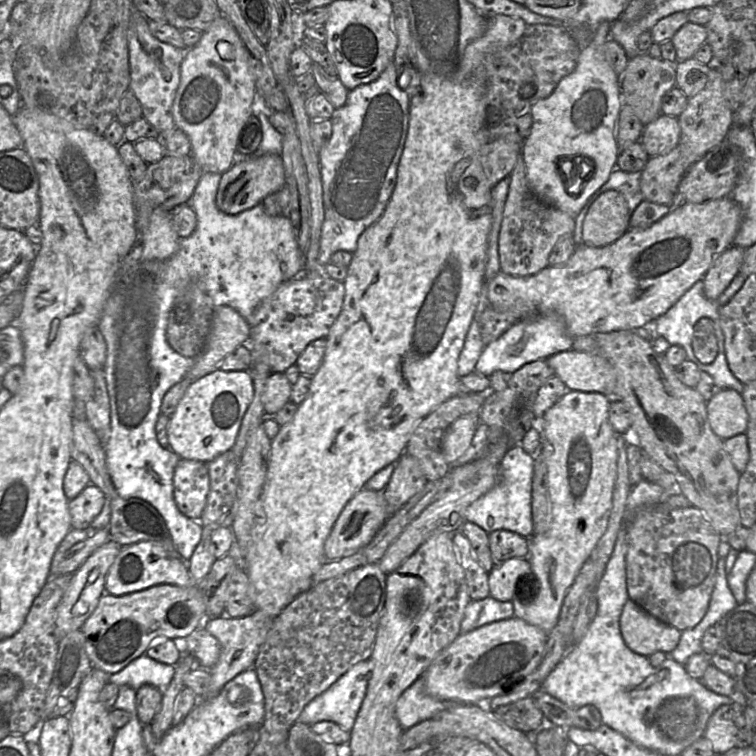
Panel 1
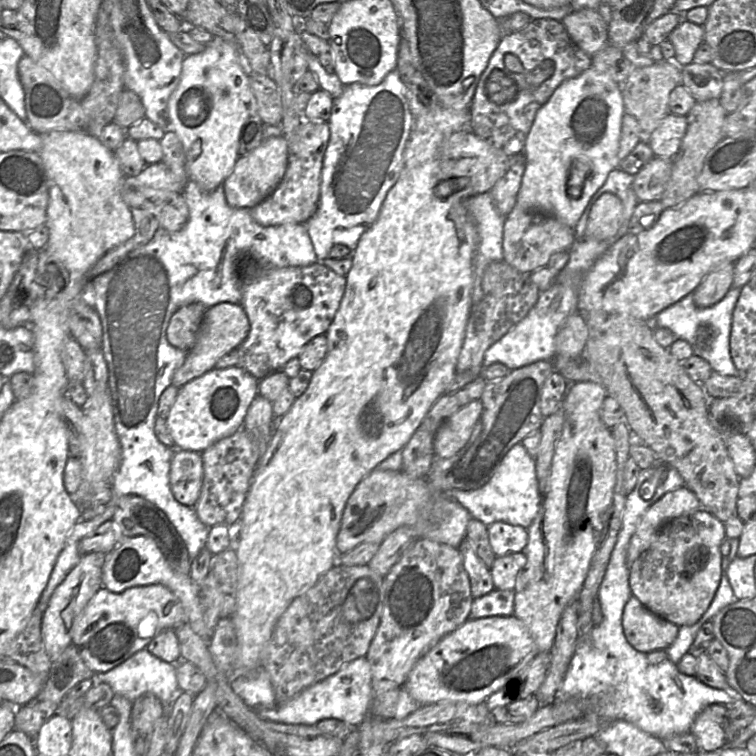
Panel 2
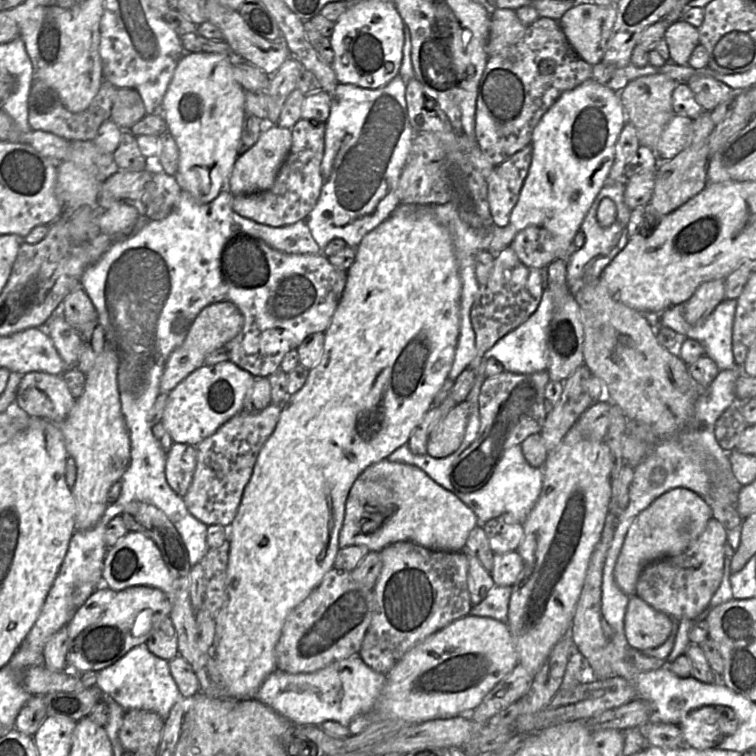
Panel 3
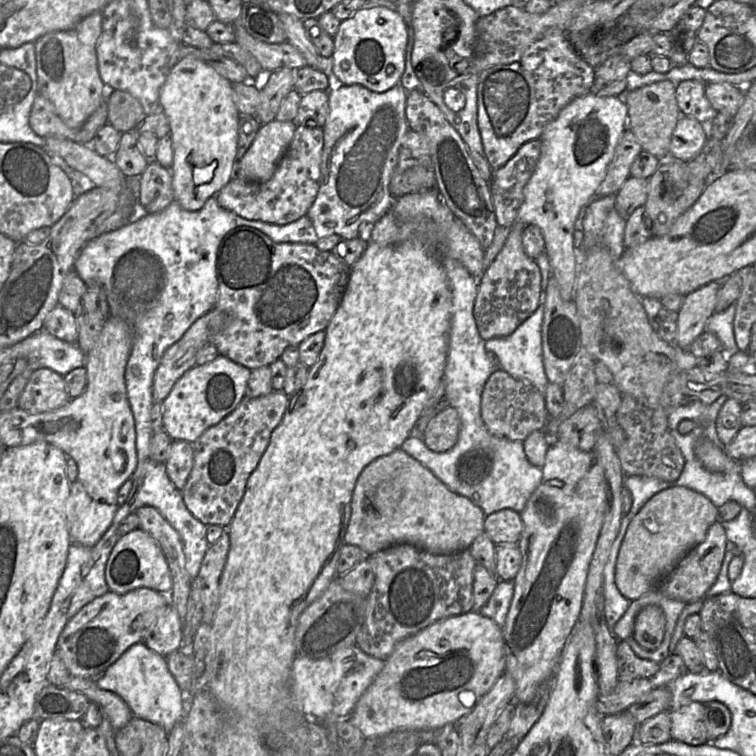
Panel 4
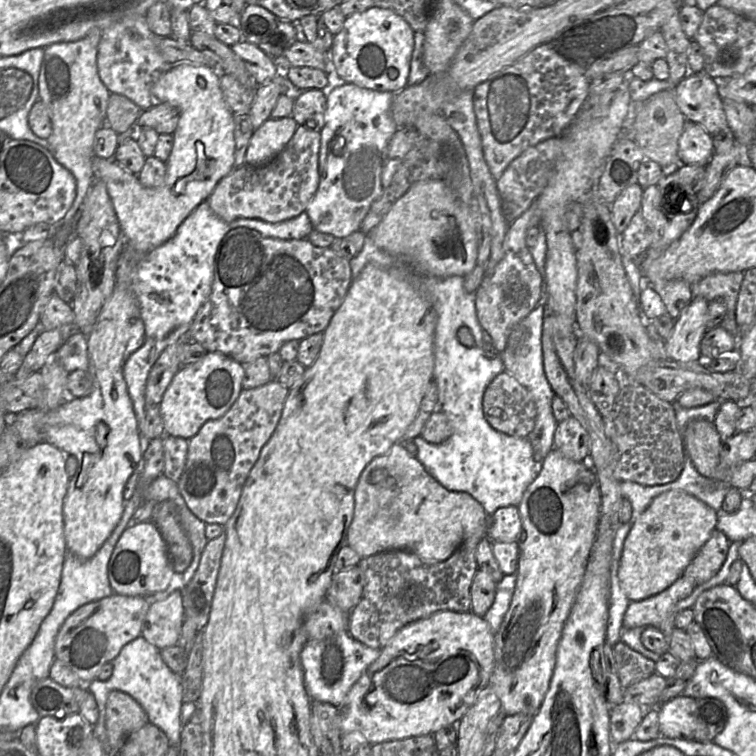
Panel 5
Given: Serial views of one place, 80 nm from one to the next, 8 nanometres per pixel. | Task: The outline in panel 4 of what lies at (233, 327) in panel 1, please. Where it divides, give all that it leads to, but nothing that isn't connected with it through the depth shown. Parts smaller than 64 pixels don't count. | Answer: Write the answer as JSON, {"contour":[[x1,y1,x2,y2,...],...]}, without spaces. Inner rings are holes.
{"contour":[[213,308,197,319,185,334,170,346,163,354,161,361,155,371,153,378,152,397,154,402,162,402,170,393,176,381,190,368,196,364,197,352,206,344,211,342,211,338,226,328,230,323,230,315,222,310]]}

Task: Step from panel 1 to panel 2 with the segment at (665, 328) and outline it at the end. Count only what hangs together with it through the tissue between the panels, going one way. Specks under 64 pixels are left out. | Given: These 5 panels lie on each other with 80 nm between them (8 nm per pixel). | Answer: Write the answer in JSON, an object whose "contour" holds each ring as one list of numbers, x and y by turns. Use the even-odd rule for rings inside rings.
{"contour":[[732,287,722,300,711,307,699,308,695,305,693,292,664,309,656,317,658,328,670,330,677,339,687,341,693,347,693,353,709,362,713,372,726,376,741,376,730,354,730,332,732,325,732,314,740,295,741,289]]}

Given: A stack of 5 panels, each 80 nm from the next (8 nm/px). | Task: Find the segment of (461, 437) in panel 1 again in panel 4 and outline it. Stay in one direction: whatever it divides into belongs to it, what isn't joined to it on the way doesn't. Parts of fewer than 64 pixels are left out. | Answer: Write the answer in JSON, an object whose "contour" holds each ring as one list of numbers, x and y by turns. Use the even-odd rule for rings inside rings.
{"contour":[[446,407,440,410,428,423,423,432,425,445,433,452,444,453,458,441,460,417,456,409]]}

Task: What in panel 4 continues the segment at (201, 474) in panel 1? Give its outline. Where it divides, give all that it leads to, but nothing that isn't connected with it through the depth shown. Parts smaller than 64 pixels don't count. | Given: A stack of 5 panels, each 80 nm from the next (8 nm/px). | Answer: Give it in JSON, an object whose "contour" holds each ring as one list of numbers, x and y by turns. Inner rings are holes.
{"contour":[[172,440,165,462,166,471,178,490,182,490,188,480,194,463,194,447,185,440]]}

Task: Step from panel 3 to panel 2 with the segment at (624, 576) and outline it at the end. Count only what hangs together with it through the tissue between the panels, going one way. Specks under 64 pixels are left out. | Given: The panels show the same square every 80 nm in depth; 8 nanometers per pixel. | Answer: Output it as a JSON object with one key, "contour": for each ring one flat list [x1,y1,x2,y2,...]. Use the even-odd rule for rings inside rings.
{"contour":[[687,487,666,493,641,517,628,551,628,567,655,541,658,532,669,522,703,508,697,496]]}

